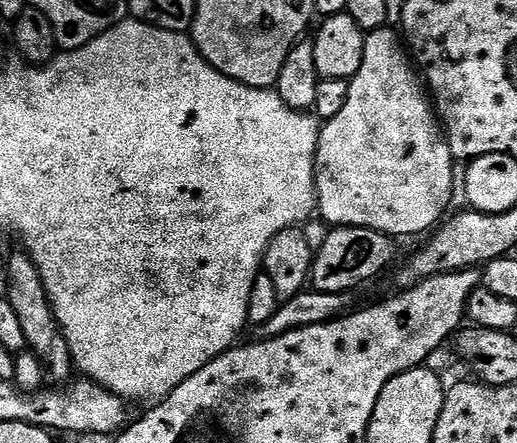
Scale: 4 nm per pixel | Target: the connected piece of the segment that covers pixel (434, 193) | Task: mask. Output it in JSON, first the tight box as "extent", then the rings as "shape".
{"extent":[315,26,454,238],"shape":[[[389,26],[377,28],[374,32],[368,33],[363,46],[363,62],[354,74],[353,79],[349,81],[347,102],[343,105],[343,110],[339,110],[339,114],[335,114],[335,118],[324,121],[321,136],[317,139],[317,163],[315,165],[315,179],[317,181],[316,211],[319,213],[320,219],[324,220],[329,226],[370,228],[376,232],[384,232],[385,235],[394,238],[417,236],[420,232],[425,231],[425,233],[428,233],[430,230],[436,229],[442,223],[446,213],[450,211],[453,202],[454,163],[453,155],[449,149],[449,142],[445,138],[443,125],[434,105],[431,103],[430,97],[427,95],[426,89],[423,87],[422,81],[419,79],[418,69],[407,51],[402,33]]]}

